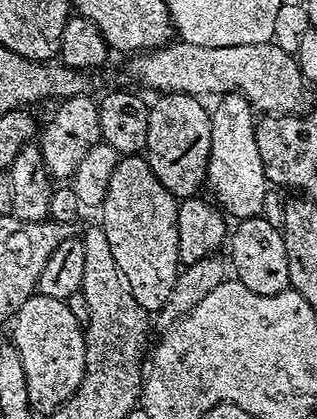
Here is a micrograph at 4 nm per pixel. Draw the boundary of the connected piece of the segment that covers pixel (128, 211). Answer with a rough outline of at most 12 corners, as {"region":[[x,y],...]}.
{"region":[[118,159],[99,224],[135,302],[160,312],[181,264],[178,203]]}

